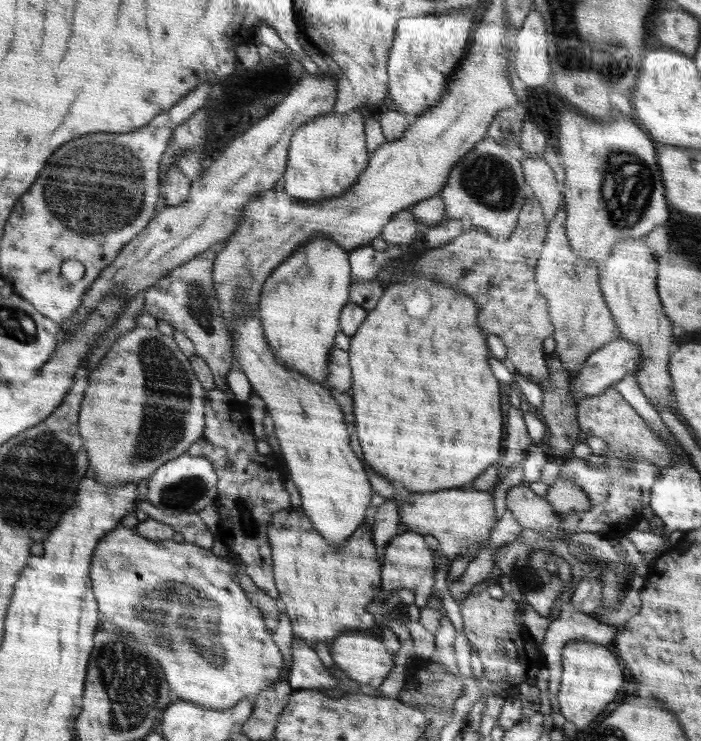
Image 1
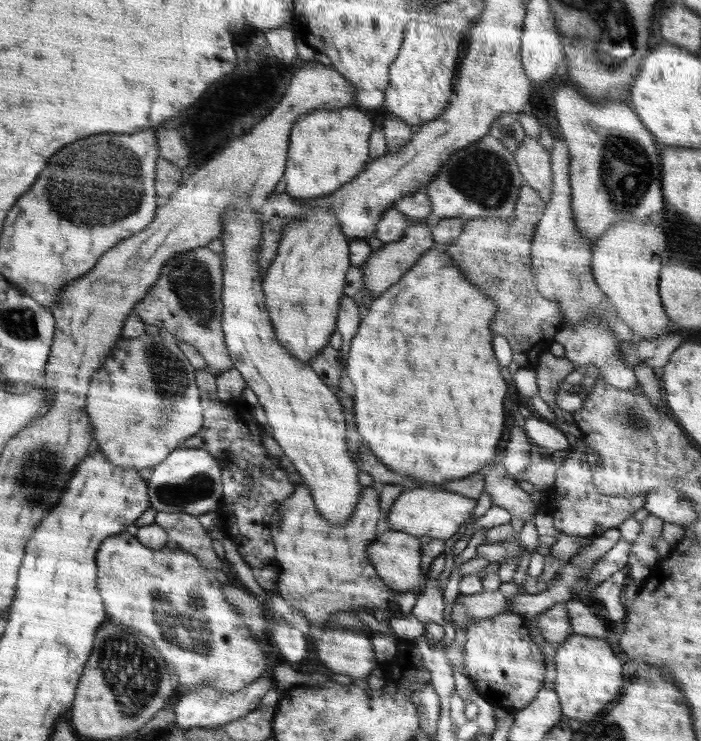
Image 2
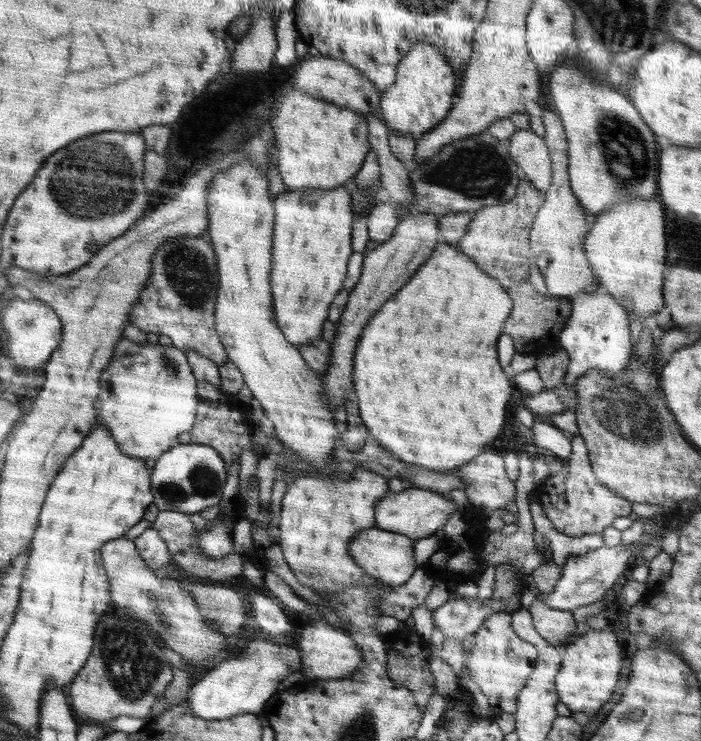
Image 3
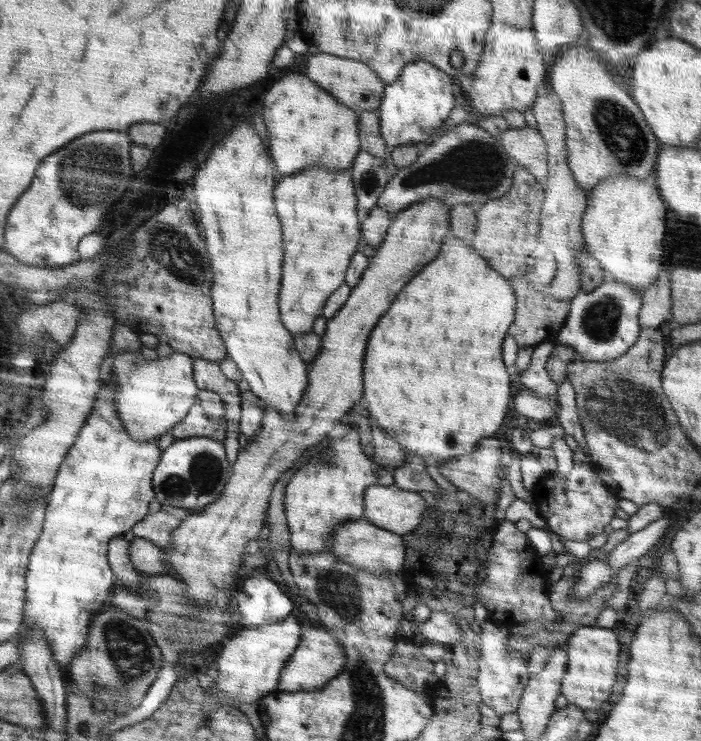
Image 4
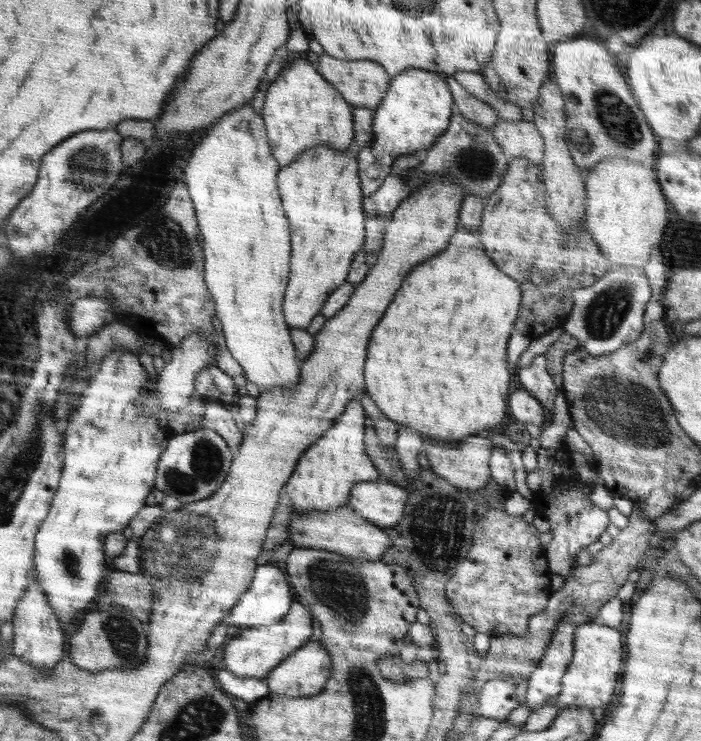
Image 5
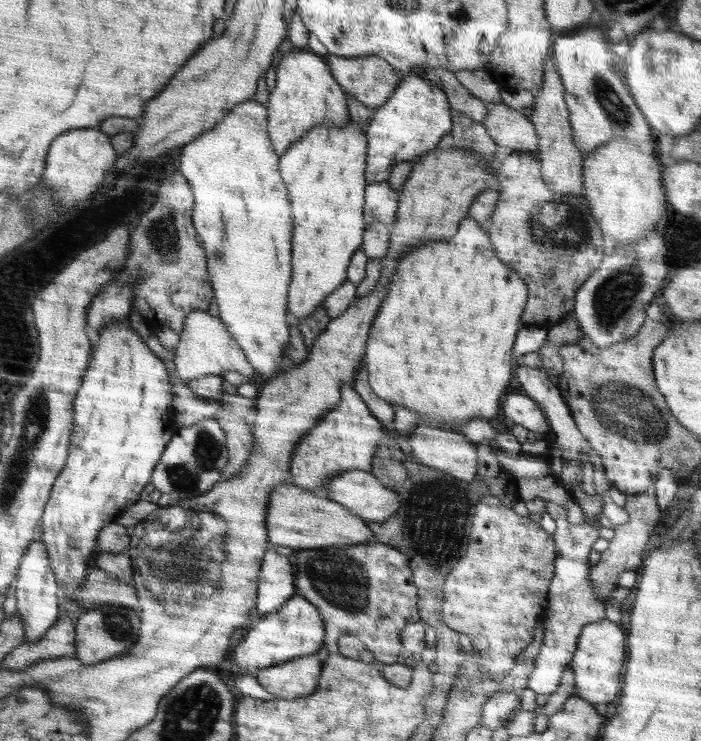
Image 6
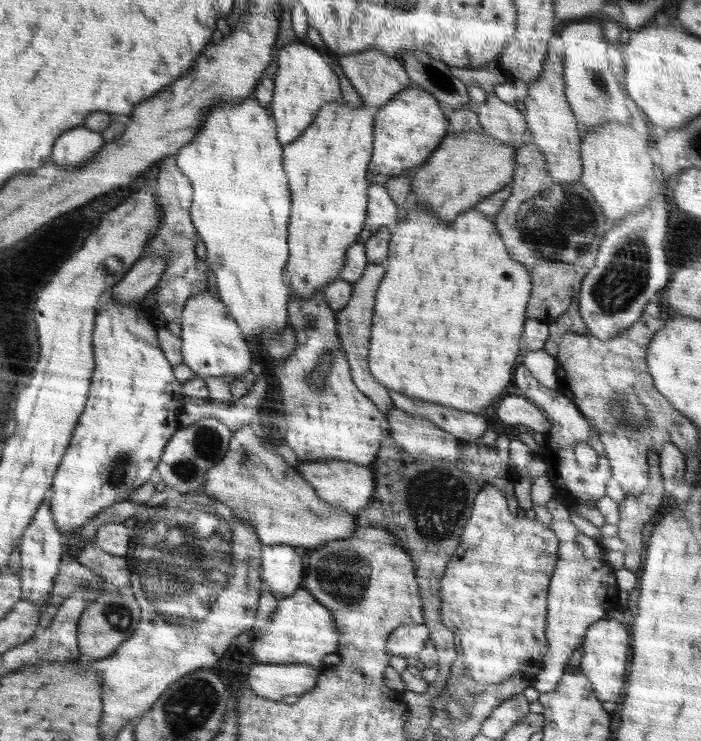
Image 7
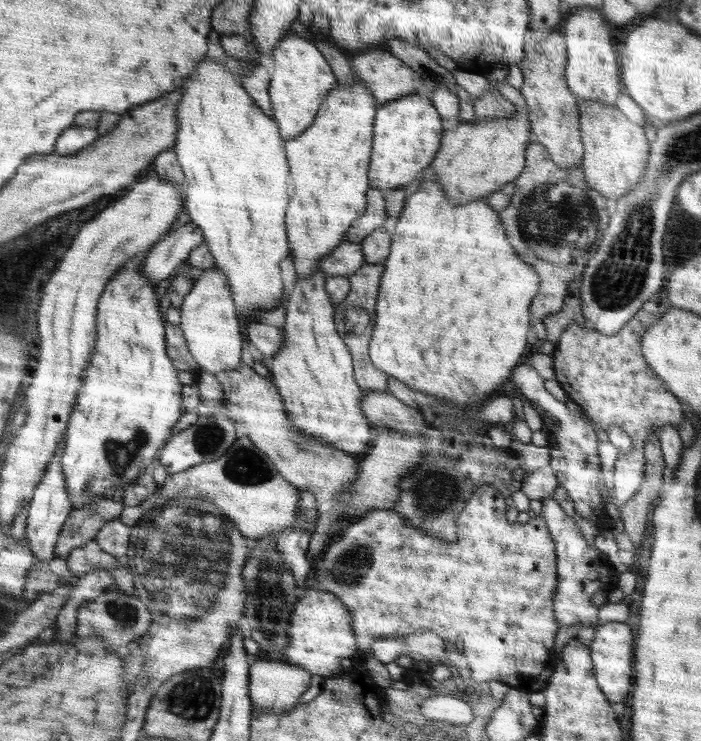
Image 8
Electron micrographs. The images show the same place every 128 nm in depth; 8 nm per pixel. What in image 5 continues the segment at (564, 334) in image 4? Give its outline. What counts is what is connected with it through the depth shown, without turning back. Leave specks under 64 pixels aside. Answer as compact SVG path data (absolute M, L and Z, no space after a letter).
M614 265L604 274L604 278L595 280L591 286L572 290L573 307L563 330L572 338L578 340L581 348L584 348L590 356L602 356L616 352L618 348L634 342L643 331L644 313L650 300L650 286L644 276L644 268L632 268Z

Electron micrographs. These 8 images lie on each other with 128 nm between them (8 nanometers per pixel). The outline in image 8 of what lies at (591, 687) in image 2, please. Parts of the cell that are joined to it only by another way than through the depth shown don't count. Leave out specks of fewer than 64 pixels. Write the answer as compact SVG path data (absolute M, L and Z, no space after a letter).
M608 622L596 627L590 643L592 670L600 690L610 702L622 702L628 696L633 674L634 636L626 622Z

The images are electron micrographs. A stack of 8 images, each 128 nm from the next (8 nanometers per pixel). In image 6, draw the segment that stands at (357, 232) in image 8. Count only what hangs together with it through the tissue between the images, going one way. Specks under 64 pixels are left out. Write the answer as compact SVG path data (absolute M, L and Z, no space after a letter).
M388 181L369 184L364 191L365 201L363 219L366 225L374 221L390 225L395 222L401 190L396 191L390 187Z

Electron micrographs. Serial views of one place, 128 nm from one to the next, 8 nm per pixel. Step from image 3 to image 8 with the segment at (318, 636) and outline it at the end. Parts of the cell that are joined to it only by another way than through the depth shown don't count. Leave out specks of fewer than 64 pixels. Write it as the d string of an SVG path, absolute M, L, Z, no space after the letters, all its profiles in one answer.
M284 661L256 662L249 668L249 695L252 710L286 712L301 704L300 696L308 690L312 682L312 673L308 670Z

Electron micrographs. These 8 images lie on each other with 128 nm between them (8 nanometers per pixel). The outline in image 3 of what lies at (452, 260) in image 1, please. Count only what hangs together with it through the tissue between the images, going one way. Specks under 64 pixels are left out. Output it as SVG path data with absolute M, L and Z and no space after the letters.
M521 178L516 194L506 204L487 206L475 211L473 219L468 223L466 235L454 244L458 251L464 252L474 264L496 278L496 282L510 294L512 311L508 319L502 323L502 332L513 340L516 353L522 356L538 357L548 348L559 342L559 334L571 315L571 301L558 297L546 297L534 288L529 281L530 230L534 219L545 201L545 195L526 178Z

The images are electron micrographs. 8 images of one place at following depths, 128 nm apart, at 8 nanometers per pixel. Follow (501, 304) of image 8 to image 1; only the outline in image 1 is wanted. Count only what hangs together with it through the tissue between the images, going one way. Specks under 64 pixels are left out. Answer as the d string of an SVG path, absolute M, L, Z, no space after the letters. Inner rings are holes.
M408 276L408 277L402 277L402 278L398 278L398 279L397 279L397 280L396 280L396 281L395 281L395 282L392 282L392 283L391 283L391 284L389 284L389 286L388 286L388 288L384 288L384 290L383 290L383 294L382 294L382 296L381 296L381 297L380 297L380 300L378 300L378 304L376 304L376 308L373 308L373 309L372 309L372 310L371 310L371 311L369 311L369 316L368 316L368 317L366 317L366 318L365 318L365 319L364 319L364 322L362 322L362 324L360 324L360 328L358 328L358 332L357 332L357 333L356 333L356 334L354 334L354 336L351 336L351 338L350 338L350 348L349 348L349 350L348 350L348 354L349 354L349 365L350 365L350 366L351 366L351 373L352 373L352 390L354 390L354 418L356 418L356 436L358 436L358 440L360 440L360 446L362 446L362 456L364 456L364 460L366 460L366 464L368 464L368 466L370 466L370 468L372 468L372 470L374 470L374 472L376 472L376 474L378 474L378 476L382 476L382 478L385 478L385 479L386 479L386 480L387 480L387 481L390 481L390 480L392 480L392 482L398 482L398 484L401 484L401 485L402 485L402 486L403 486L403 487L404 487L404 488L405 488L405 489L406 489L406 490L407 490L407 491L408 491L408 492L410 492L410 493L411 493L411 494L422 494L422 492L436 492L436 491L444 491L444 490L445 490L445 489L455 489L455 488L462 488L462 486L464 486L464 485L466 485L466 484L469 484L469 483L470 483L470 482L473 482L473 481L474 481L474 480L475 480L475 479L476 479L476 478L477 478L477 477L480 477L480 474L482 474L482 472L485 472L485 471L486 471L486 468L489 468L489 467L490 467L490 466L492 466L492 464L494 464L494 462L496 462L496 464L497 464L497 463L499 463L499 462L500 462L500 460L501 460L501 459L502 459L502 452L503 452L503 451L504 451L504 442L503 442L503 439L502 439L502 412L500 412L500 392L498 392L498 380L496 380L496 378L494 378L494 376L492 376L492 370L490 370L490 366L488 366L488 362L486 362L486 356L488 356L488 348L486 348L486 342L484 342L484 340L486 340L486 338L484 338L484 336L482 336L482 334L480 334L480 328L478 328L478 326L476 326L476 318L479 318L479 317L478 317L478 312L479 312L479 311L478 311L478 308L476 308L476 302L474 302L474 300L472 300L472 298L471 298L471 297L470 297L470 296L468 296L468 294L464 294L464 292L461 292L461 291L460 291L460 290L459 290L459 288L458 288L458 287L453 287L453 288L450 288L450 286L448 286L448 288L444 288L444 284L442 284L442 282L436 282L436 280L428 280L428 278L424 278L424 276L420 276L420 278L416 278L416 276ZM420 302L422 302L422 304L426 304L426 306L430 306L430 308L428 308L428 314L418 314L418 310L416 310L416 306L420 306Z

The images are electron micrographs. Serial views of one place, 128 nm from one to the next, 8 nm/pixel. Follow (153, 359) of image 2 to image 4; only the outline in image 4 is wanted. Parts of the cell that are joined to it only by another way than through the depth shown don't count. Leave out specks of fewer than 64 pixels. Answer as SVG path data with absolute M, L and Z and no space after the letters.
M118 351L112 362L112 382L116 384L114 404L124 430L136 442L157 442L168 430L180 424L190 407L198 402L199 388L193 379L194 358L175 352L148 361L140 351Z

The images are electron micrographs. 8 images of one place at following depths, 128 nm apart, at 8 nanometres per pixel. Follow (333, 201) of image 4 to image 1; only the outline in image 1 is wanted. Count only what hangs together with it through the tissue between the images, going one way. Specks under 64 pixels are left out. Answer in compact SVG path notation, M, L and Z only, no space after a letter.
M317 235L314 240L292 252L286 260L279 264L274 272L264 281L260 295L258 316L262 318L264 340L270 346L276 362L284 364L318 384L326 383L328 376L328 358L336 346L335 336L340 332L340 315L344 305L349 302L348 286L351 282L351 266L349 252L336 245L328 236Z

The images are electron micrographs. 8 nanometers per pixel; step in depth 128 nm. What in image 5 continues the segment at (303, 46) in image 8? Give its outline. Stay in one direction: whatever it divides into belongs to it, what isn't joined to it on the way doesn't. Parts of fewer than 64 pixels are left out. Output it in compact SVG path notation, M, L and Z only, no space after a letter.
M298 58L296 64L284 68L282 74L276 78L276 82L272 82L272 86L268 88L268 96L266 96L261 116L265 124L272 154L280 167L292 164L292 160L296 160L296 156L300 156L302 152L308 150L308 148L314 148L318 144L326 144L330 148L336 148L336 152L346 152L349 147L354 146L353 107L345 102L339 93L318 72L313 58L306 58L306 60Z

